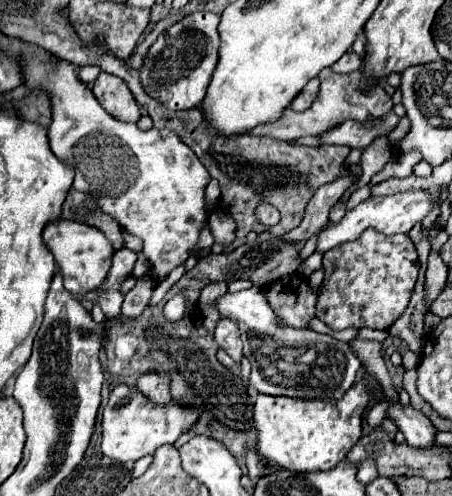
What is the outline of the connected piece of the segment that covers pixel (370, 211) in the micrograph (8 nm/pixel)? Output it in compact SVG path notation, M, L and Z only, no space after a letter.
M402 192L402 194L396 194L396 196L370 196L368 200L360 202L356 208L348 210L346 216L340 222L326 226L326 230L322 230L318 234L316 252L324 254L338 244L354 242L354 240L360 238L360 234L366 228L374 228L382 234L400 234L400 232L408 234L410 228L414 224L418 224L430 210L432 210L432 200L428 200L426 192Z

